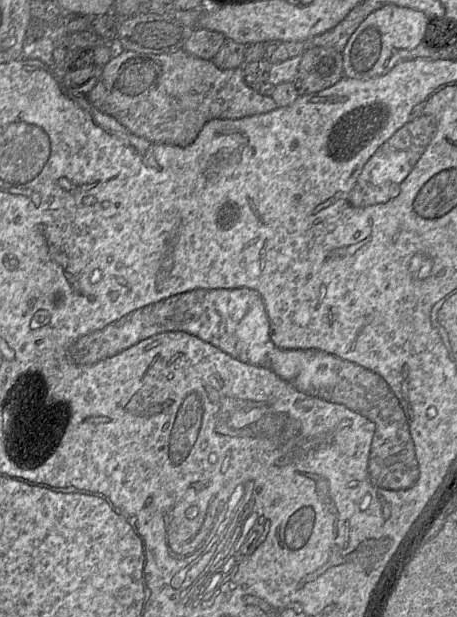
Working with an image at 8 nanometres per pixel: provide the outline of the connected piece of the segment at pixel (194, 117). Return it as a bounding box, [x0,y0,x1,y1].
[86,49,278,147]

